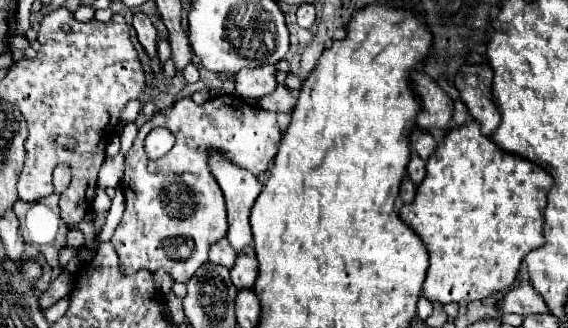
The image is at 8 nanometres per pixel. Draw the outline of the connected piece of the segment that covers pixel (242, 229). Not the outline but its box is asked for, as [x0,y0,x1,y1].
[210,152,262,252]

